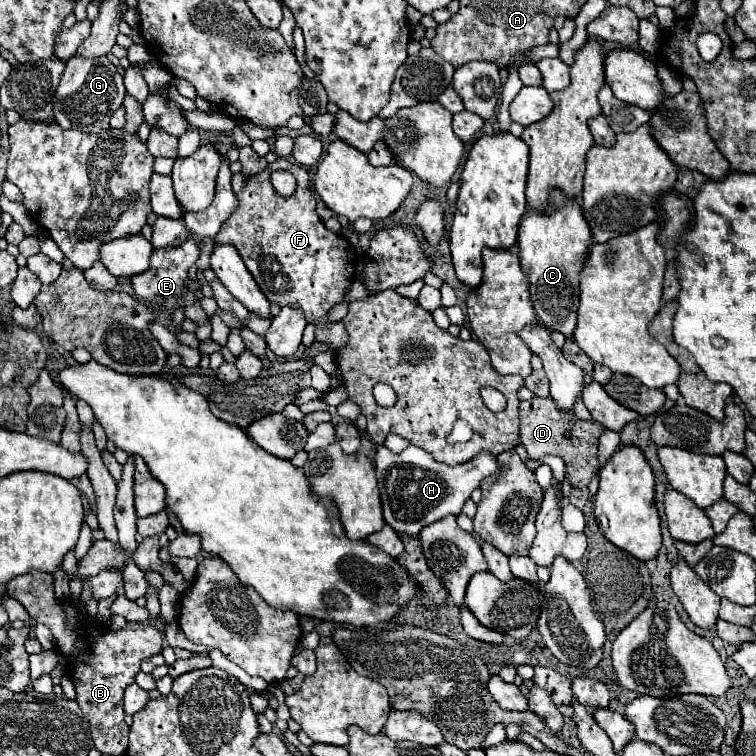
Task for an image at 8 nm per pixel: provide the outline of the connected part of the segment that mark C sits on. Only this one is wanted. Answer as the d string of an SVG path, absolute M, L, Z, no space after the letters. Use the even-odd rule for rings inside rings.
M551 192L555 204L553 214L539 214L529 210L519 224L519 260L521 268L529 278L531 302L537 318L553 332L561 332L567 338L577 328L577 306L579 306L579 272L591 246L591 230L583 220L583 212L577 200L565 198L561 192Z

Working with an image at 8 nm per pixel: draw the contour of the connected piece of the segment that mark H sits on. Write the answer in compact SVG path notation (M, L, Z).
M379 446L375 454L375 472L381 492L383 516L385 522L395 532L409 532L409 536L417 536L423 526L441 520L447 514L457 516L463 504L469 500L471 492L479 486L479 482L495 472L495 456L493 454L479 454L475 460L447 466L435 462L427 452L417 446L409 446L403 452L395 454L385 446Z

